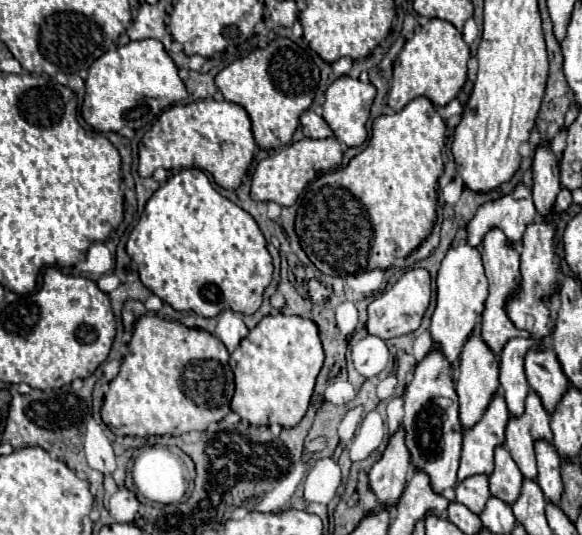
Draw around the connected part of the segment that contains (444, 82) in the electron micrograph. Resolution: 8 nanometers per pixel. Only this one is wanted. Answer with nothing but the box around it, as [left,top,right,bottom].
[388,19,470,111]

